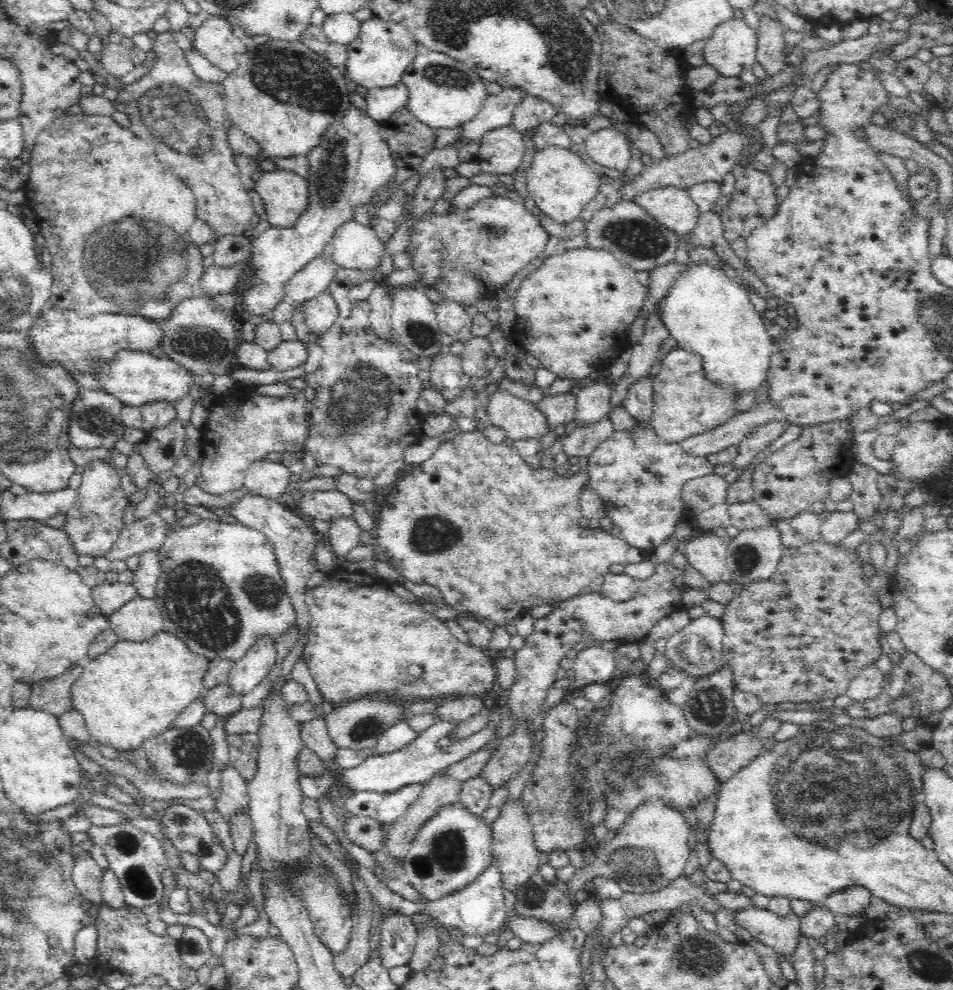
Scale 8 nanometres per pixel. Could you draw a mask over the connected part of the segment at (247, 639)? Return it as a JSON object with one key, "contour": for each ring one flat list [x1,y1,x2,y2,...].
{"contour":[[204,519,202,523,179,525,168,534,160,548,161,575,156,604,162,613,164,630,178,635,192,650,209,658,242,658,260,634,277,638,297,620,292,597,274,557,271,543,264,534,240,523,222,523]]}

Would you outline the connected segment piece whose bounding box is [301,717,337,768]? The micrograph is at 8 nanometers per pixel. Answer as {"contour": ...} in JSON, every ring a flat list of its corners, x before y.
{"contour":[[325,717,303,723,301,726,301,739,304,745,311,748,327,765,327,768,336,768,328,758,334,754,336,743,330,736]]}

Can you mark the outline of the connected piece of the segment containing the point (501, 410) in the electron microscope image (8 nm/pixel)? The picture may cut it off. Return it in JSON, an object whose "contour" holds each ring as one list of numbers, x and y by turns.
{"contour":[[501,387,492,388,489,395,488,424,504,429,508,441,541,438,547,432,546,420,534,403]]}

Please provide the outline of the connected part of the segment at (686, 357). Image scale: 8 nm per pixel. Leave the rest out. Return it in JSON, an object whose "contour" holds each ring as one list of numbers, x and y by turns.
{"contour":[[670,350,659,361,653,378,654,408,650,420,663,443,681,443,690,436,715,430,737,414,741,390,737,386,722,382,716,384,712,378,706,378,702,356,688,350]]}

